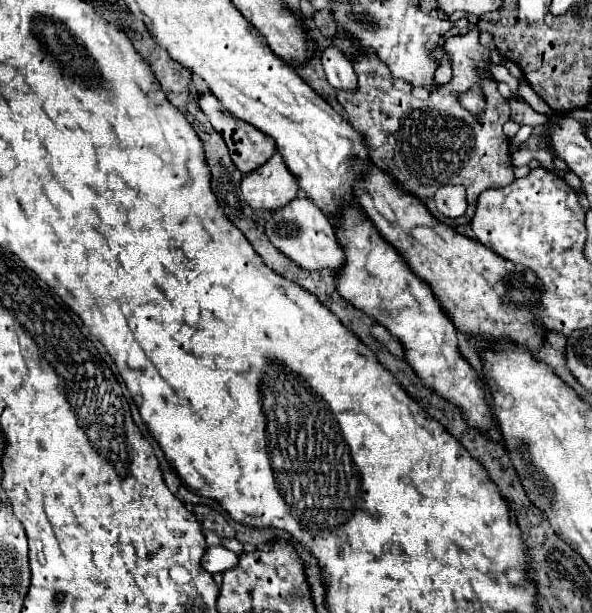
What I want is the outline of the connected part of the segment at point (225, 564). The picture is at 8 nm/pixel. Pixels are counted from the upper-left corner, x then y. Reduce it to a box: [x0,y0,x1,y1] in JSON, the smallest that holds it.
[201,545,237,573]

